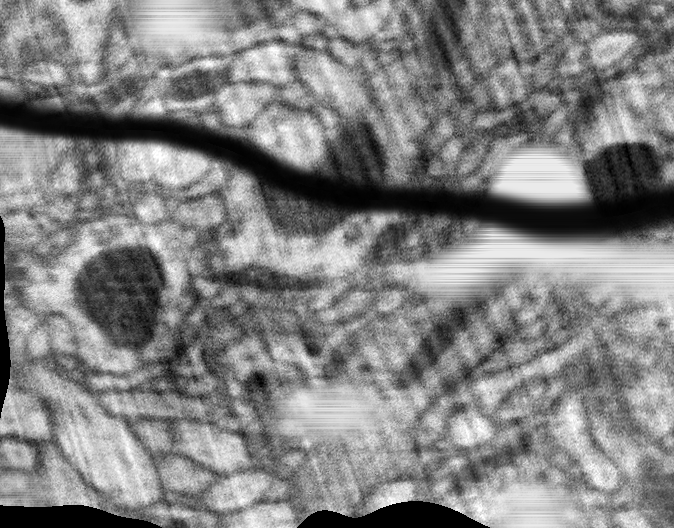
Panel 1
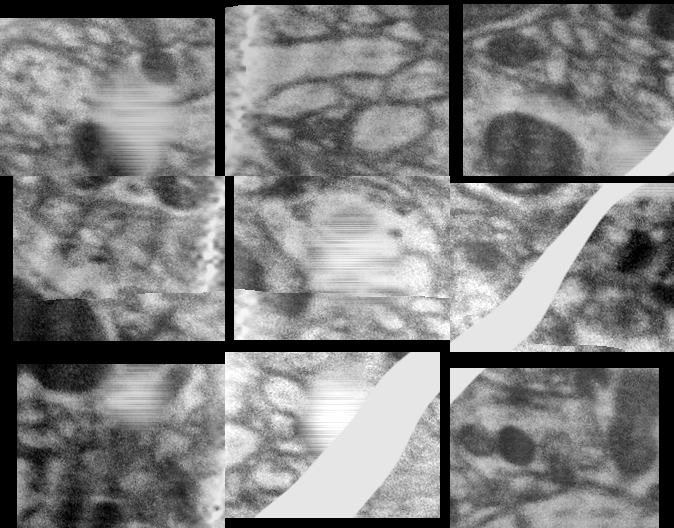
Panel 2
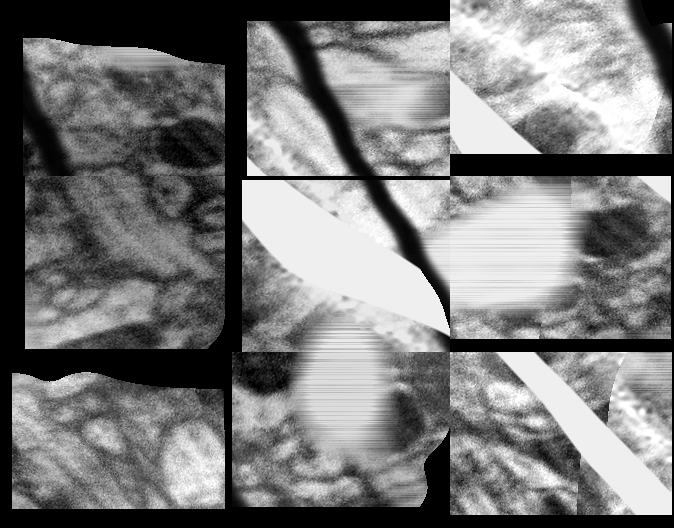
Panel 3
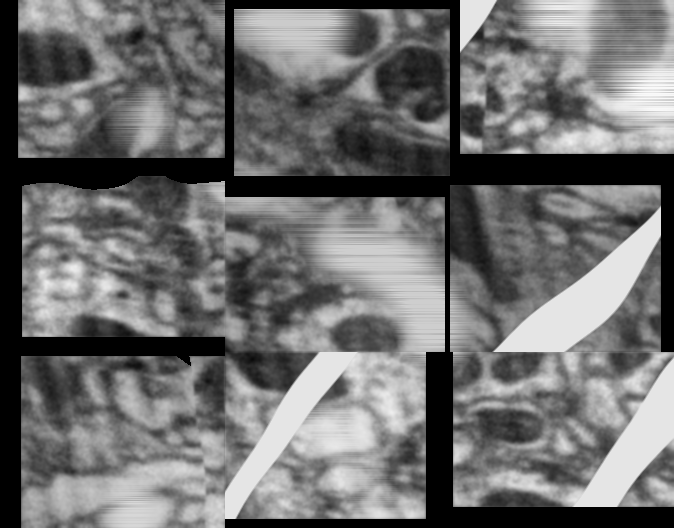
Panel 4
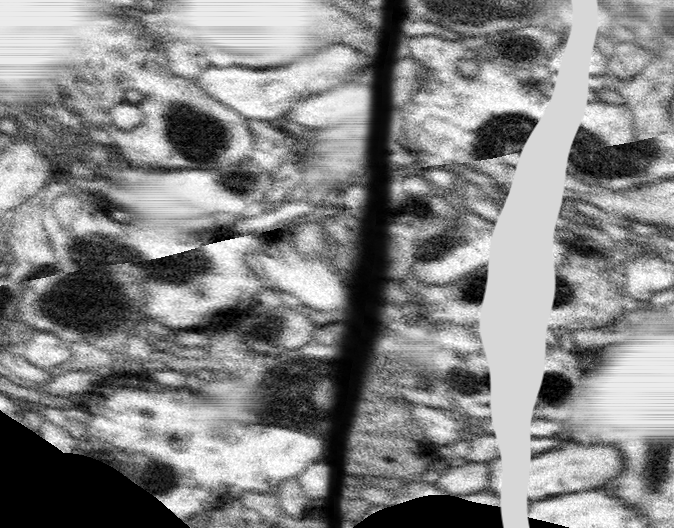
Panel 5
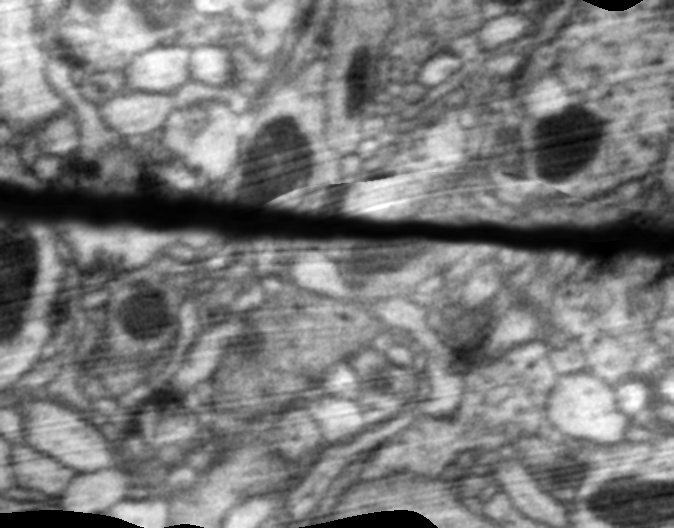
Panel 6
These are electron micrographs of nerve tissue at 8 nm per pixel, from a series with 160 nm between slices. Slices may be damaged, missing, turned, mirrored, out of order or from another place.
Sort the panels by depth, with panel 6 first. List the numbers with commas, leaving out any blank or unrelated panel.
6, 1, 4, 2, 5, 3

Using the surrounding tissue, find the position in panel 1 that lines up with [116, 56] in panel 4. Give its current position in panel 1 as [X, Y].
[617, 313]

